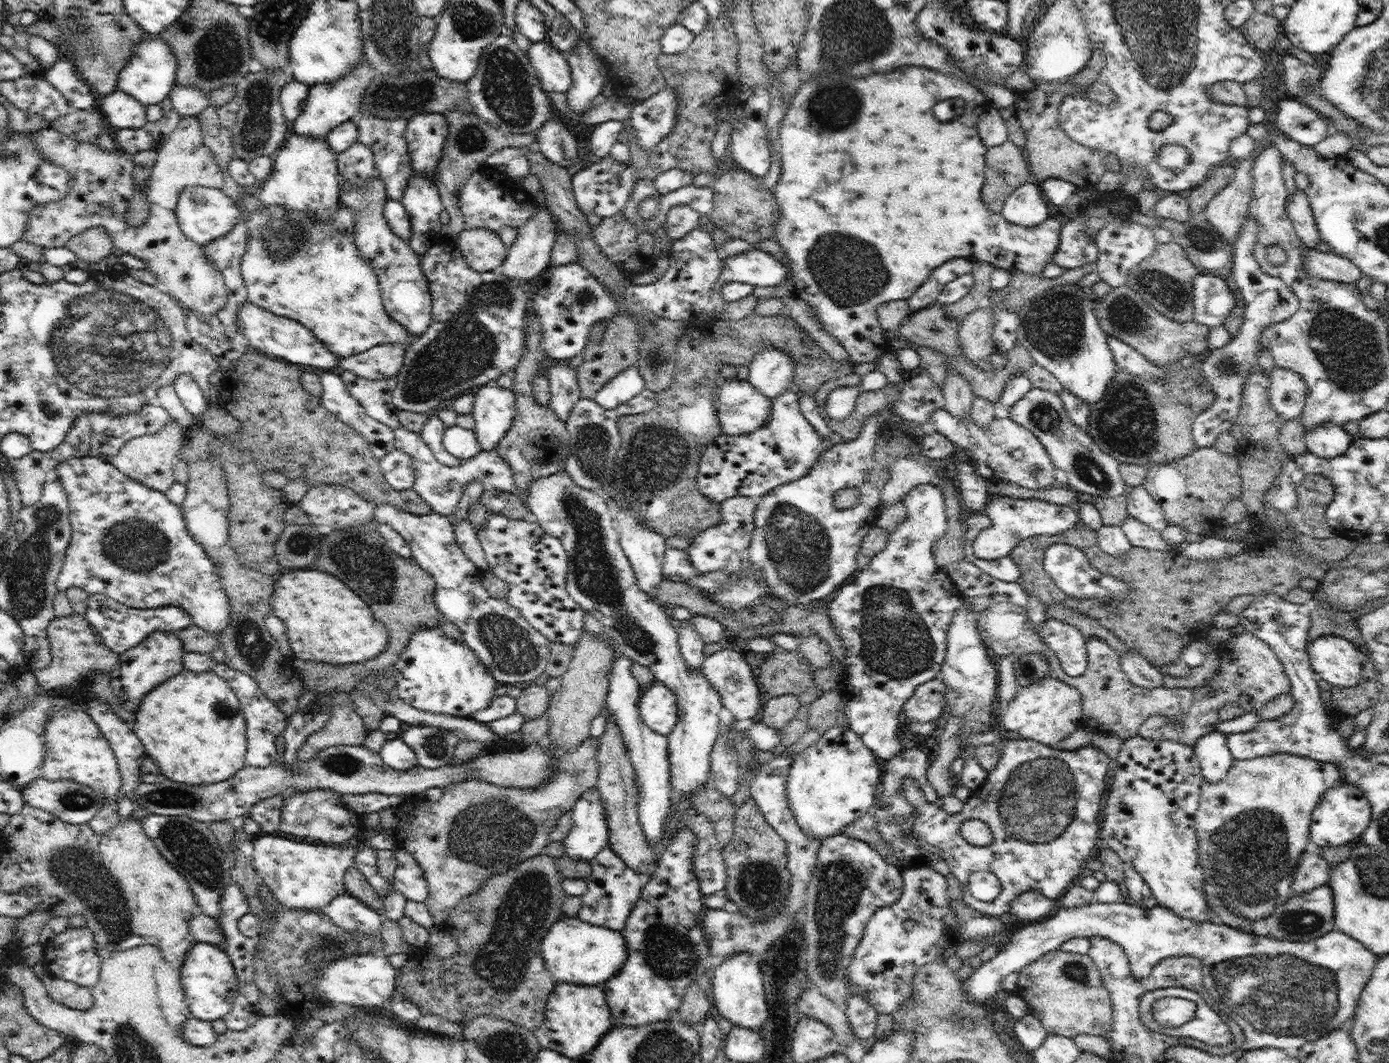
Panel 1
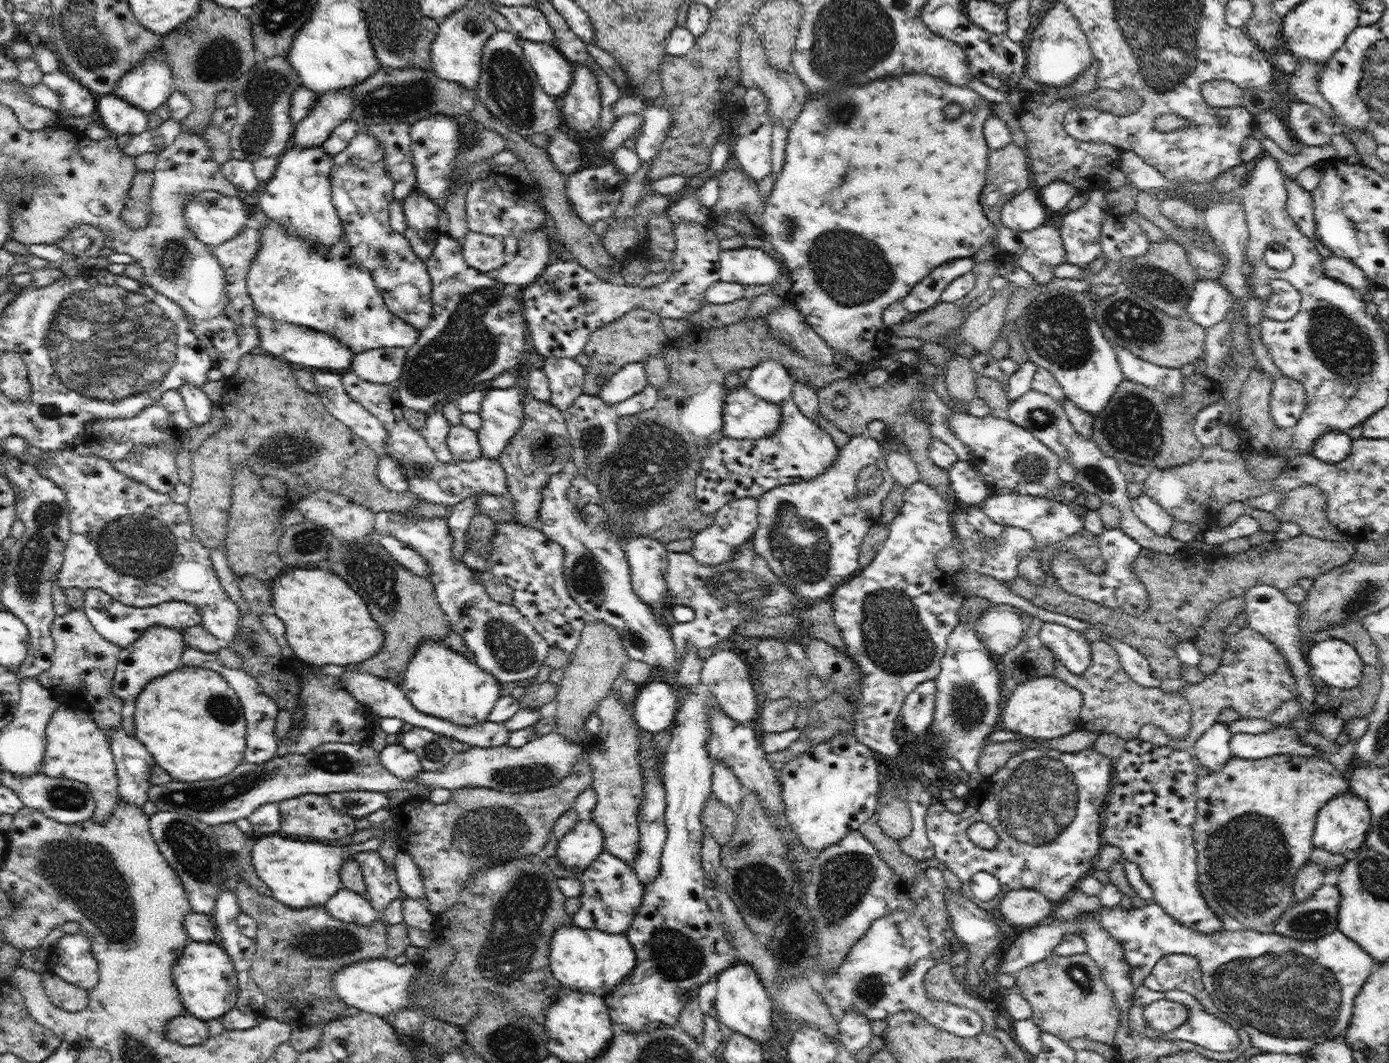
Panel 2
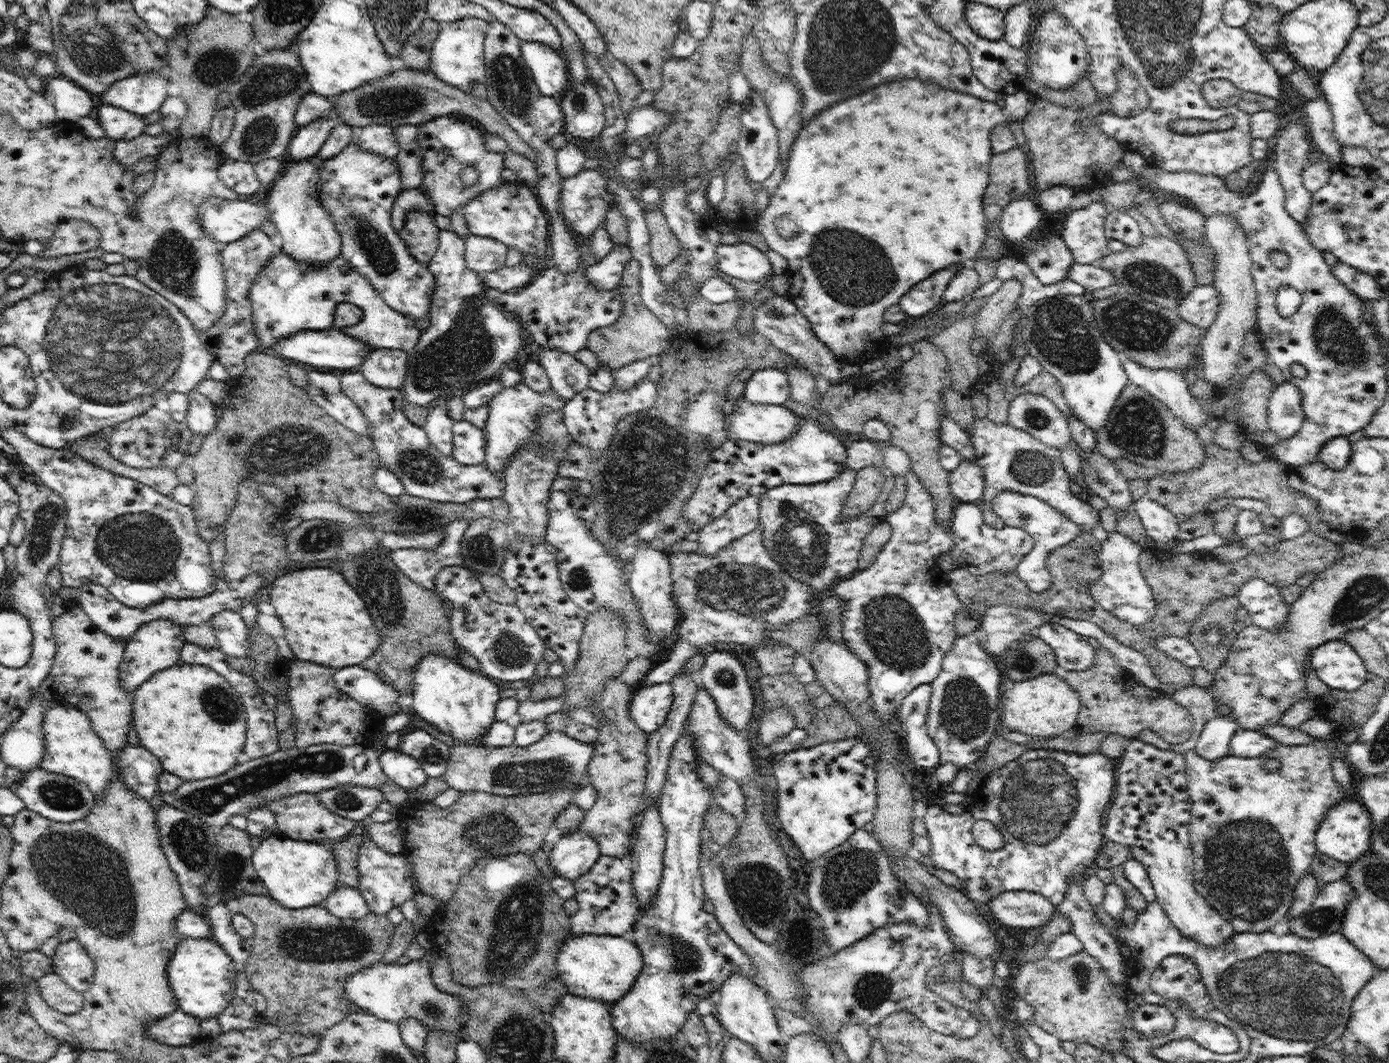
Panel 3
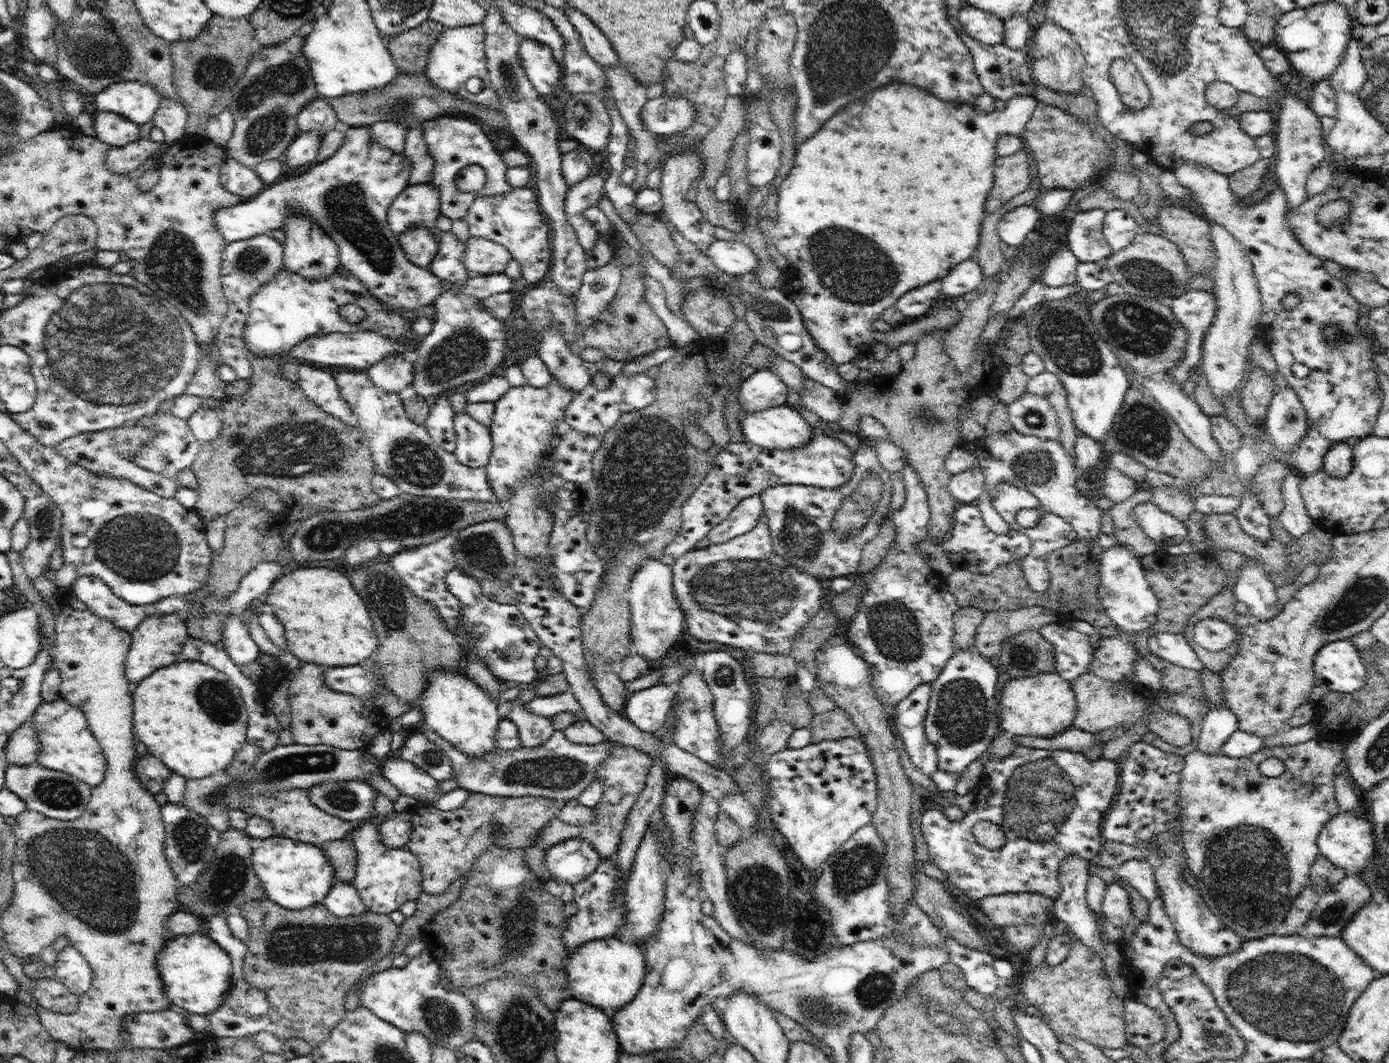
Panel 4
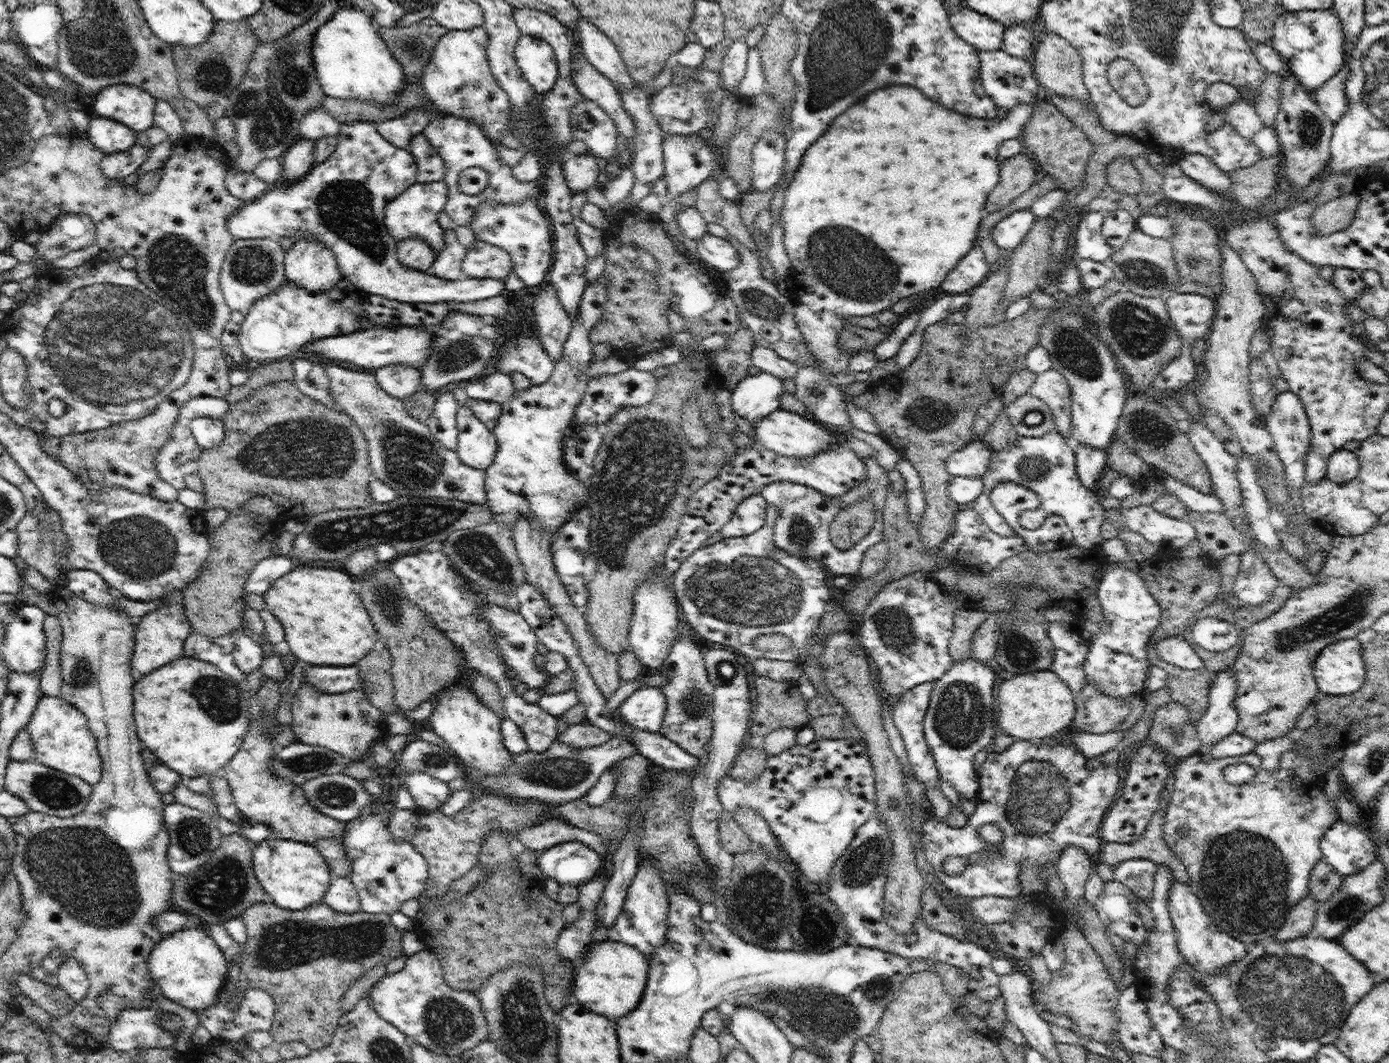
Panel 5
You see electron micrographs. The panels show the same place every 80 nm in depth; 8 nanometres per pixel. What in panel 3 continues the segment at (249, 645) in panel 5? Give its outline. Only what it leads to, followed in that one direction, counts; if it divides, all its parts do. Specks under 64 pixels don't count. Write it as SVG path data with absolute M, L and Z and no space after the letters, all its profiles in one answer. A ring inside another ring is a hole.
M225 610L212 616L219 649L228 657L248 657L248 627L239 612Z

